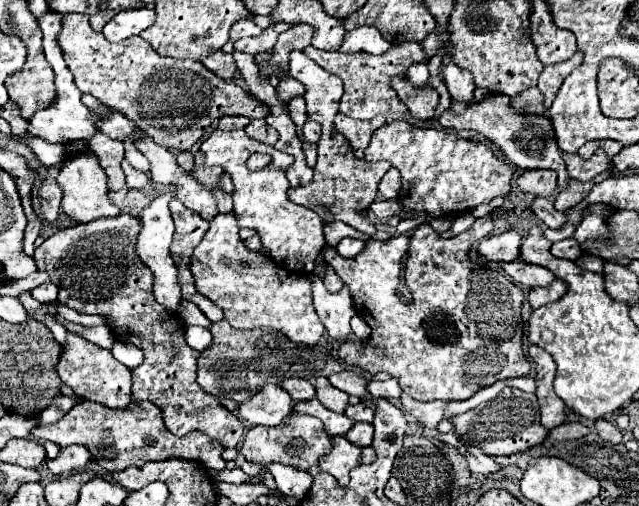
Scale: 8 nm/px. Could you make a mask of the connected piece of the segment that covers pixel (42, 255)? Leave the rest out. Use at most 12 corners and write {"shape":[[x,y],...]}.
{"shape":[[130,214],[34,252],[58,302],[144,350],[134,400],[236,448],[244,424],[198,386],[200,352],[156,302]]}

